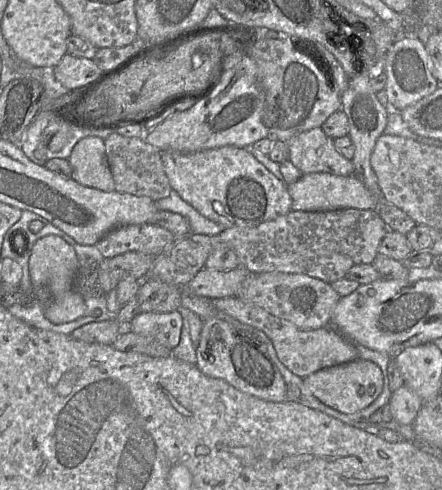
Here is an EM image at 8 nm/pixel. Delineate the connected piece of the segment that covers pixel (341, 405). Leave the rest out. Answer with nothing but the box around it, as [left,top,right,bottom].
[303,359,383,413]

